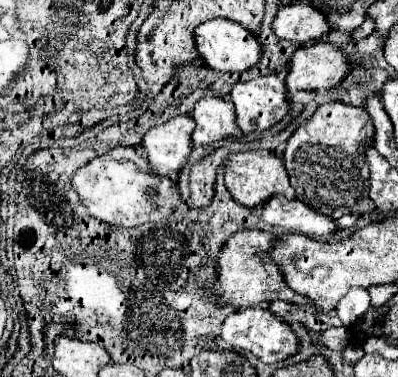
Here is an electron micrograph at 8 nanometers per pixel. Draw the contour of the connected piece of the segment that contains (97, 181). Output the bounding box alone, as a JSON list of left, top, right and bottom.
[73,148,181,228]

